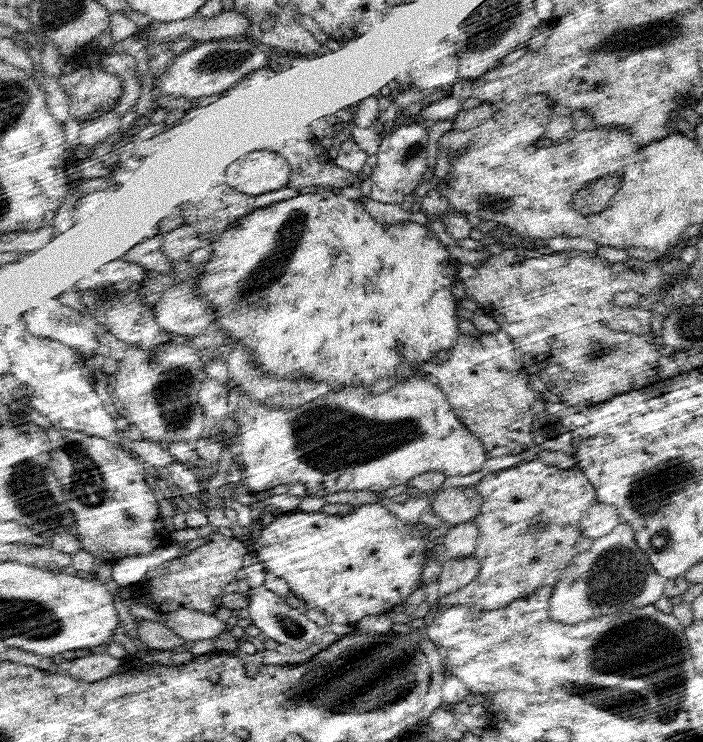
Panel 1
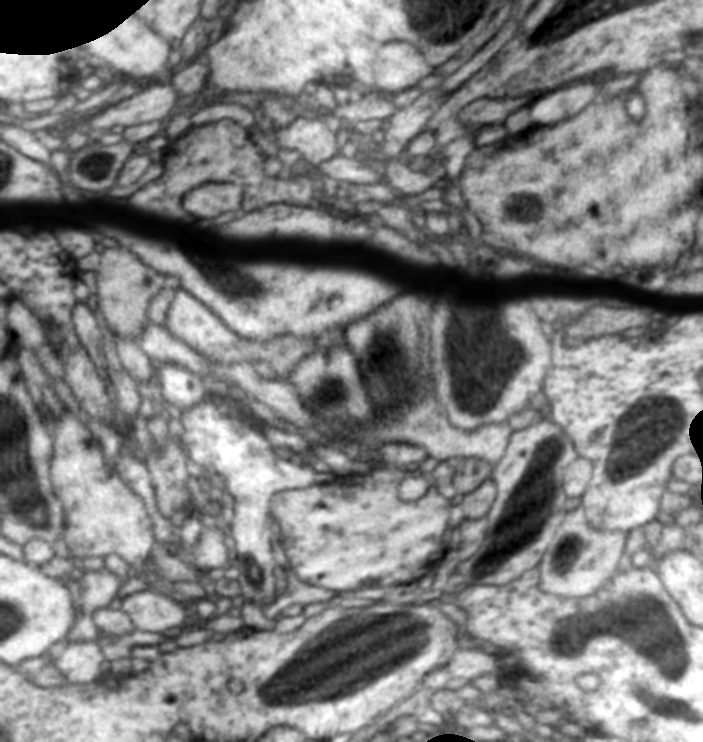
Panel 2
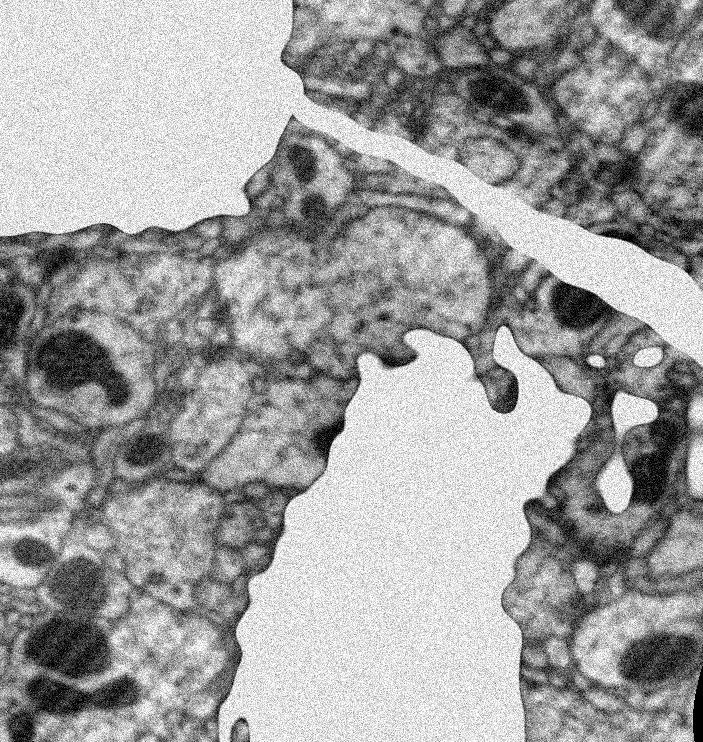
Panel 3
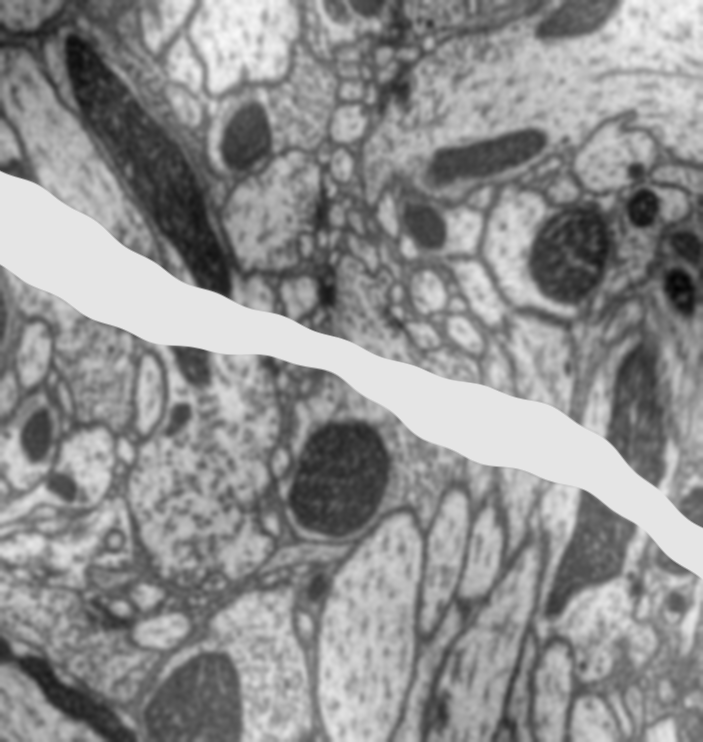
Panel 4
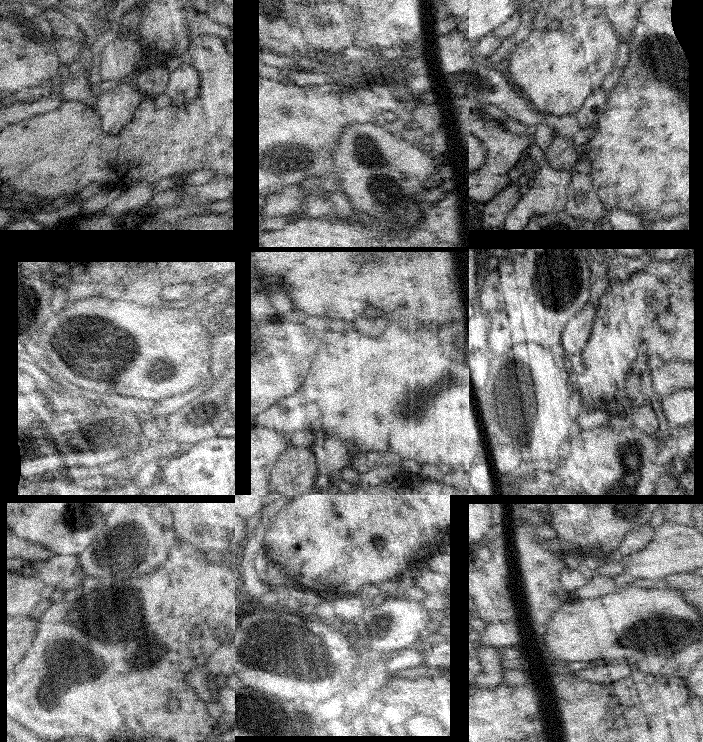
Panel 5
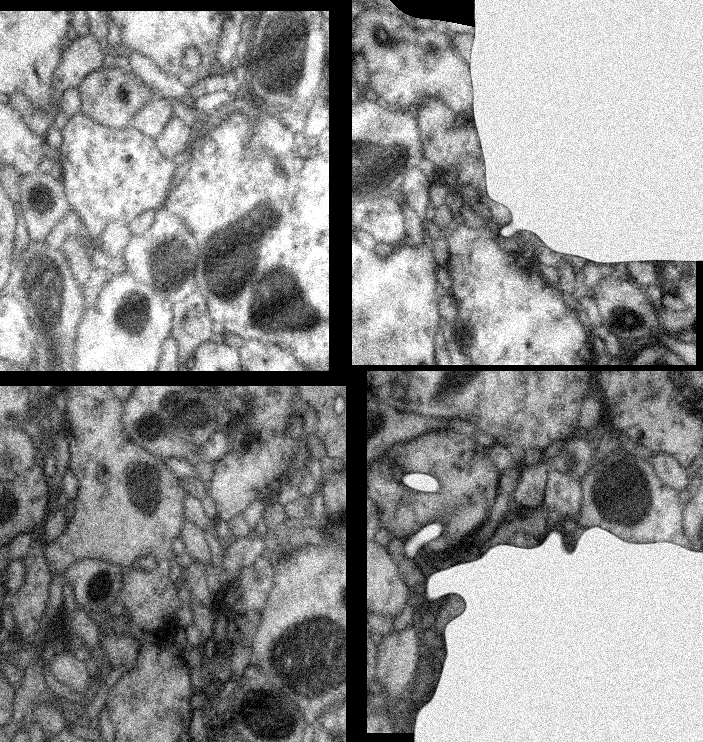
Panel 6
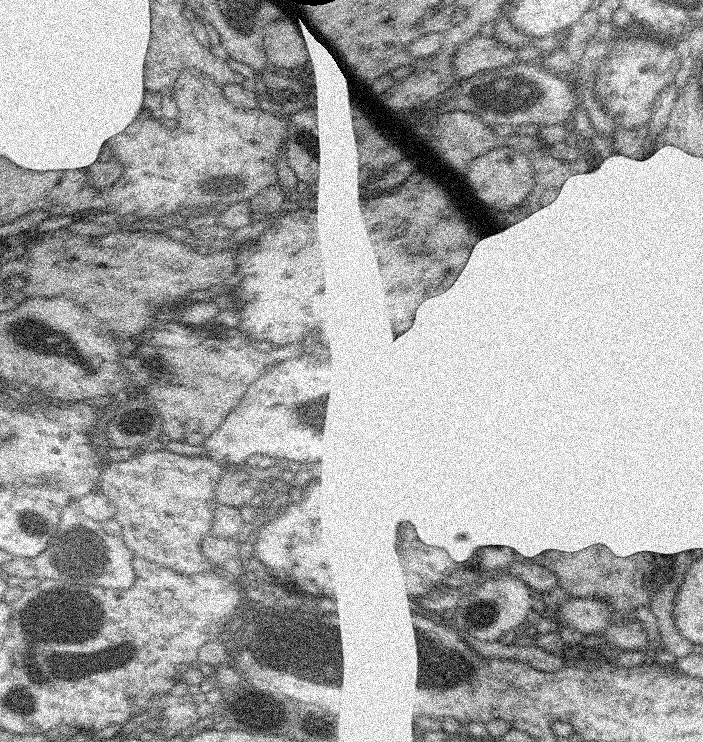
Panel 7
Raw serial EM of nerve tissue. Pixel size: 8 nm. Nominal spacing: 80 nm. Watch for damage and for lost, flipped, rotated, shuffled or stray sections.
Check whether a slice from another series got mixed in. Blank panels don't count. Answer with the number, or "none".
4

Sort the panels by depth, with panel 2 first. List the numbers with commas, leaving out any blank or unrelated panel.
2, 1, 7, 3, 5, 6

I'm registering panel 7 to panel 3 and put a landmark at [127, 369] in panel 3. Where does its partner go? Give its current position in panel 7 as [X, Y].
[95, 348]

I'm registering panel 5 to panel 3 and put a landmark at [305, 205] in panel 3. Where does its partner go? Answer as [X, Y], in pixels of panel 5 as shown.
[375, 180]

